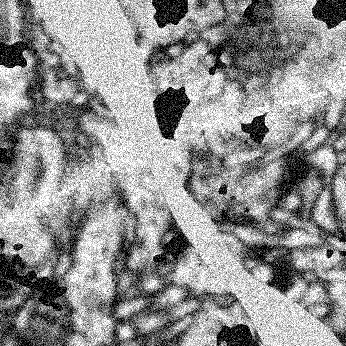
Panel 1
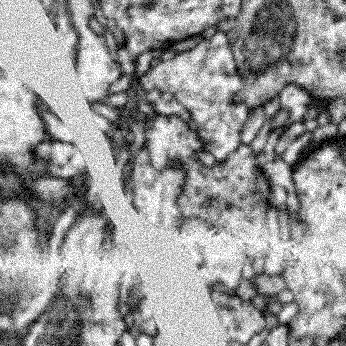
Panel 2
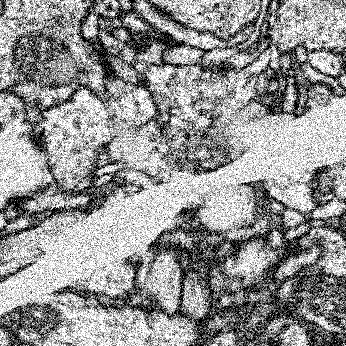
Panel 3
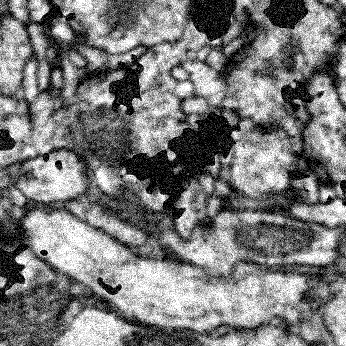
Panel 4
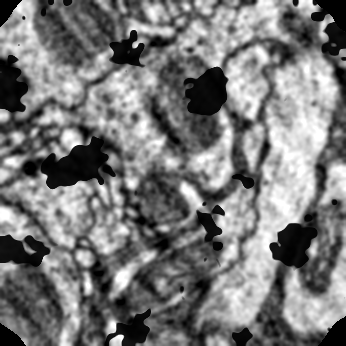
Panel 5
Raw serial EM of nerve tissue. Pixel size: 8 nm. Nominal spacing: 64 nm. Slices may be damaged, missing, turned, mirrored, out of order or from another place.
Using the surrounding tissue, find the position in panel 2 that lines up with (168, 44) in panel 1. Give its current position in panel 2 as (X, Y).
(165, 44)

